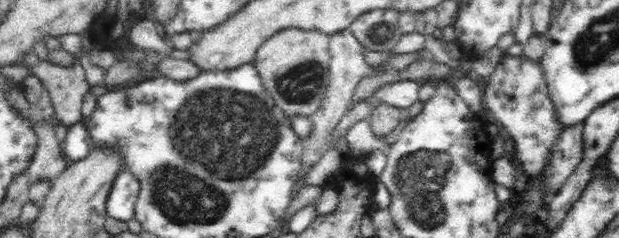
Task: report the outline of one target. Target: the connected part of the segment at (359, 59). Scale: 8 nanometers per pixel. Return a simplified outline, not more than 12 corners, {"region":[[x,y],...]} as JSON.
{"region":[[351,29],[330,35],[329,81],[302,141],[302,175],[331,149],[361,79],[375,75]]}

